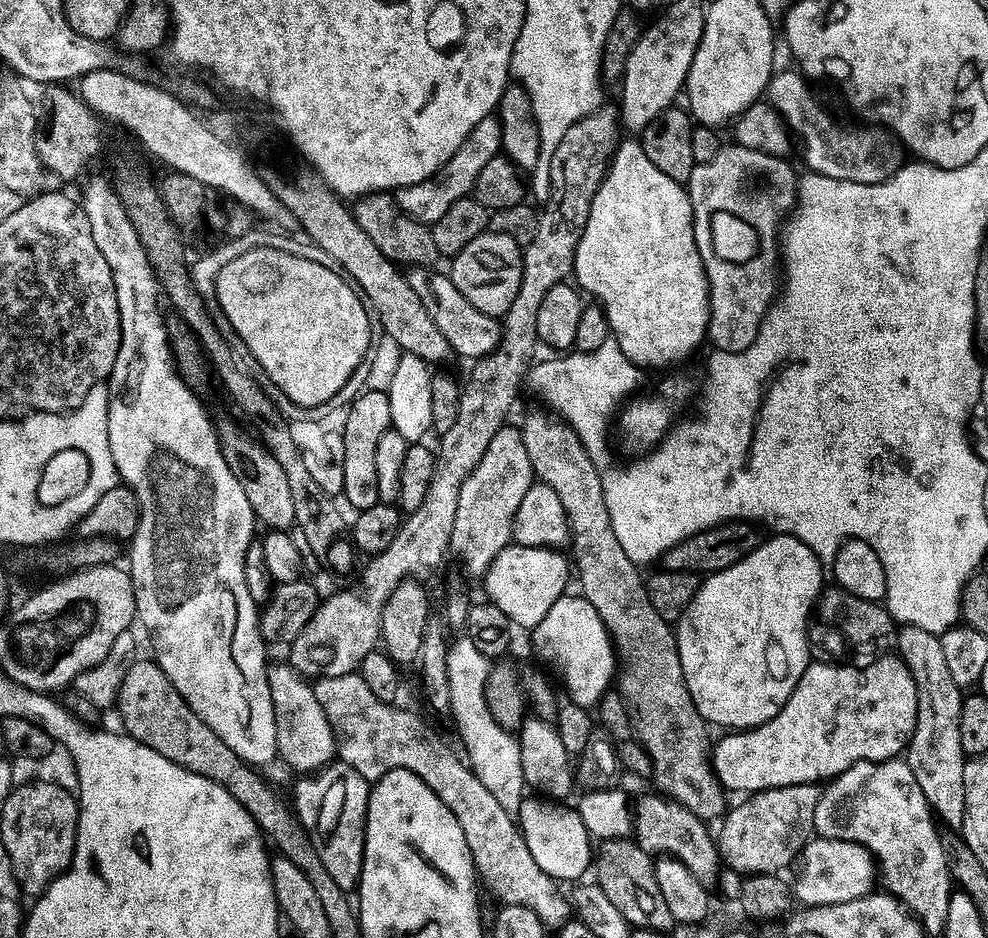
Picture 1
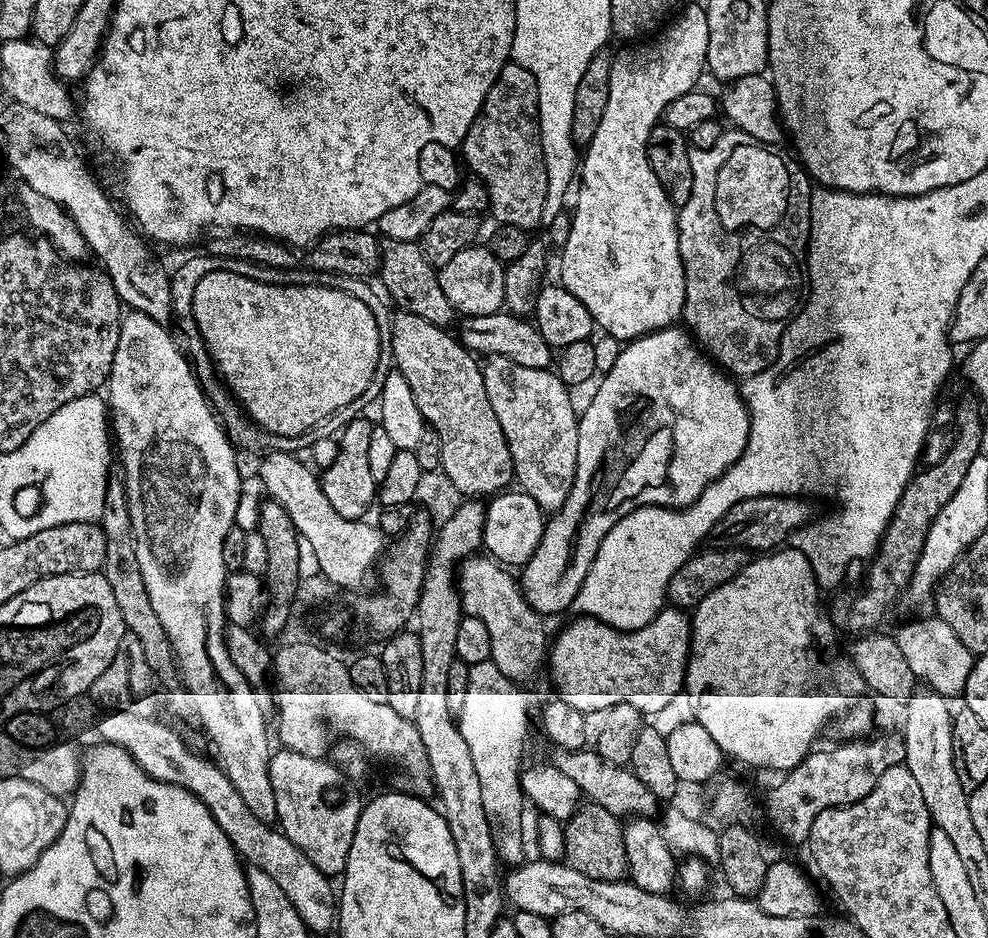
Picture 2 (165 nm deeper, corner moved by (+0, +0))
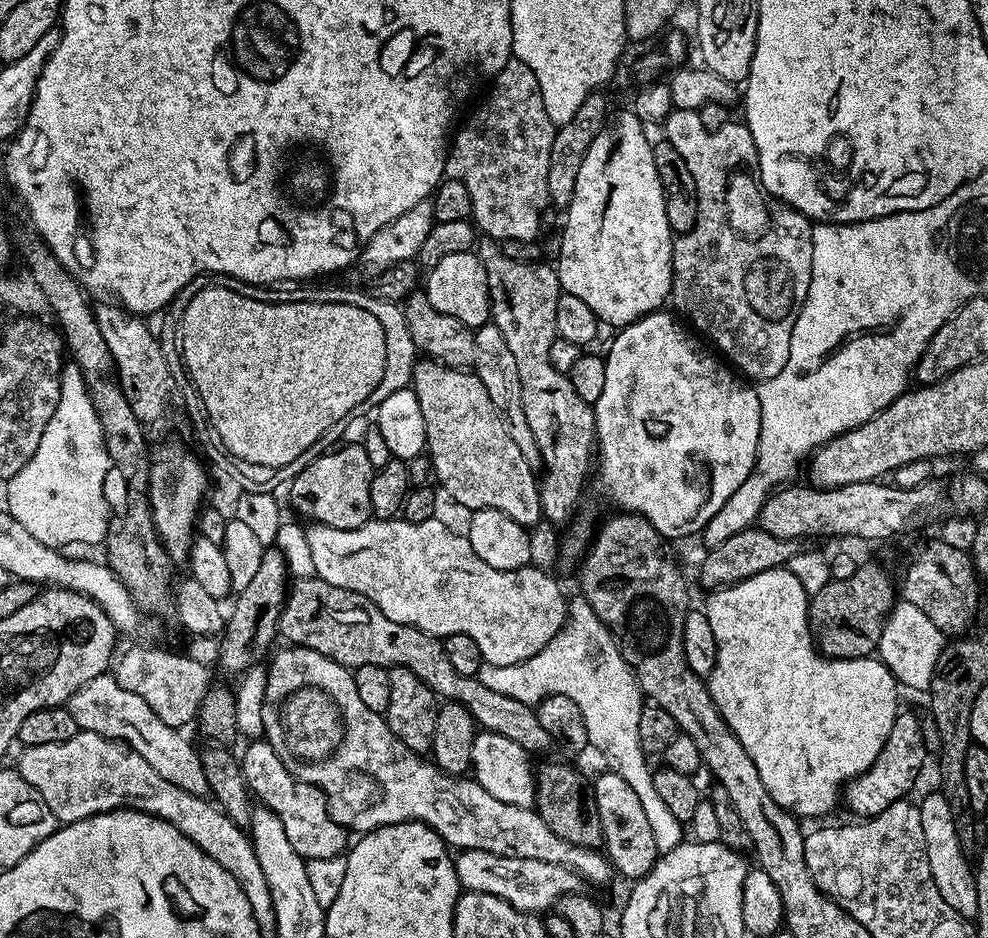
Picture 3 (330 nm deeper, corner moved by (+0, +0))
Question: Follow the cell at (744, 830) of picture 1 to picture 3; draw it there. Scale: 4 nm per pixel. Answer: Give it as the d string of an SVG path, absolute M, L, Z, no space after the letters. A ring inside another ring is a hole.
M901 711L897 715L894 726L890 730L890 738L886 738L886 746L874 758L874 762L860 776L849 780L842 789L843 807L848 807L856 818L871 818L882 814L886 806L905 799L908 791L916 784L920 771L924 768L924 759L929 759L930 753L923 745L923 728L921 718L912 712Z

